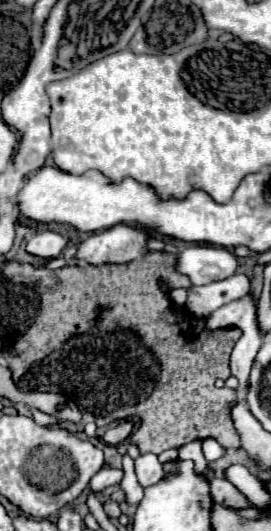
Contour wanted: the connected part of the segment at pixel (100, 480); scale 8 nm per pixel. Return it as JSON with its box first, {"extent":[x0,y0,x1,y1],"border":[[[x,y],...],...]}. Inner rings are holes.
{"extent":[90,469,122,491],"border":[[[100,469],[92,479],[90,479],[90,489],[92,491],[102,491],[110,485],[120,483],[122,479],[122,471],[120,469]]]}

